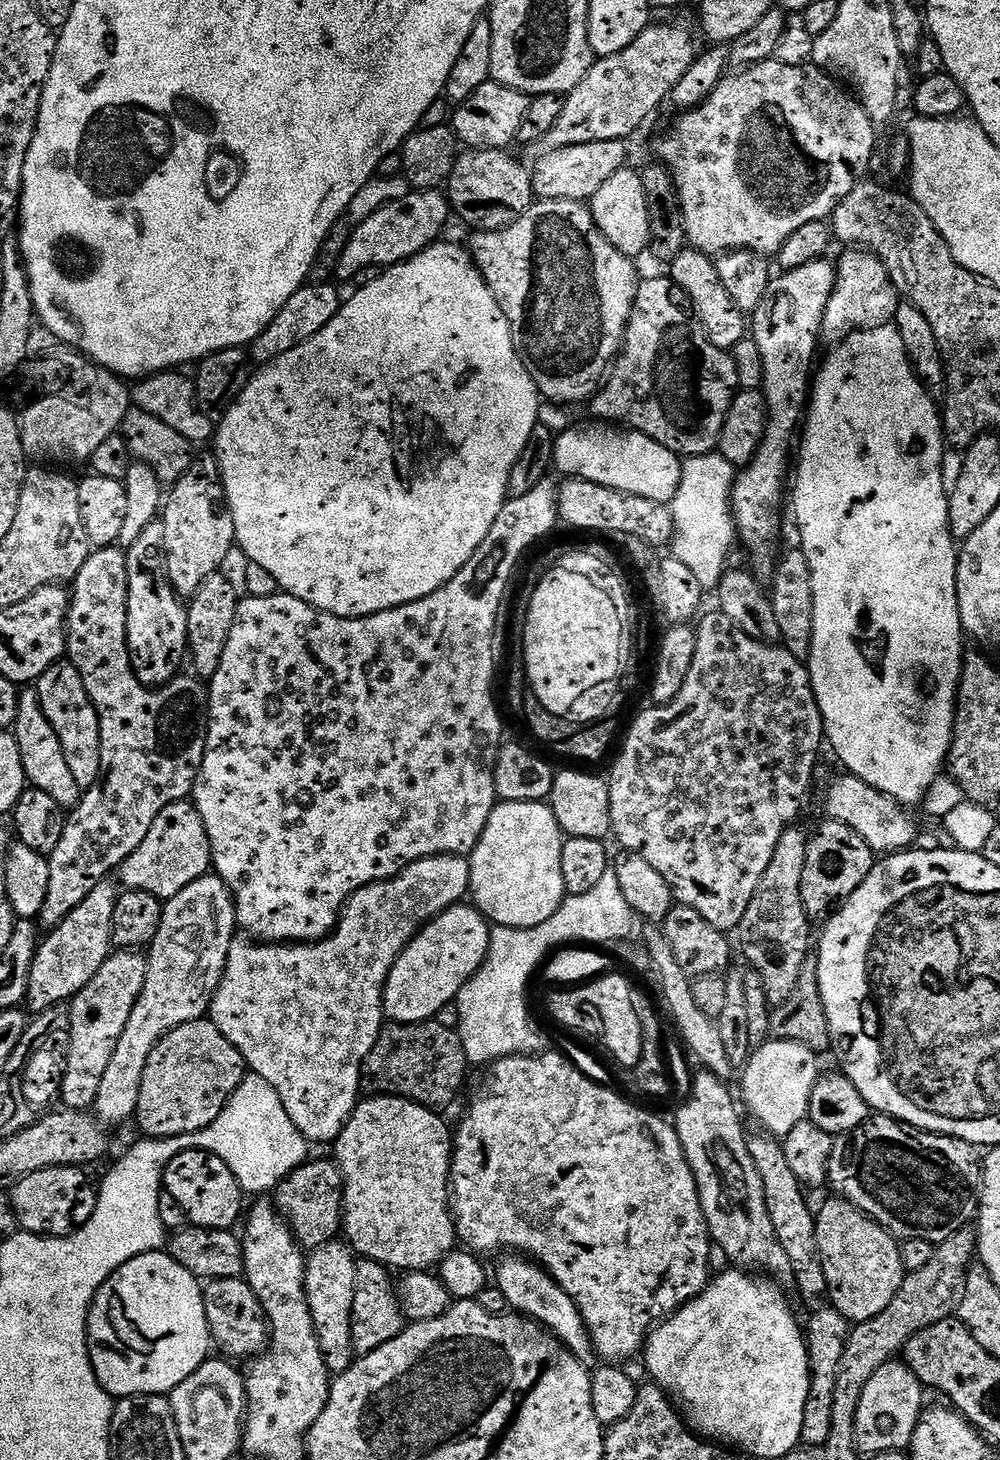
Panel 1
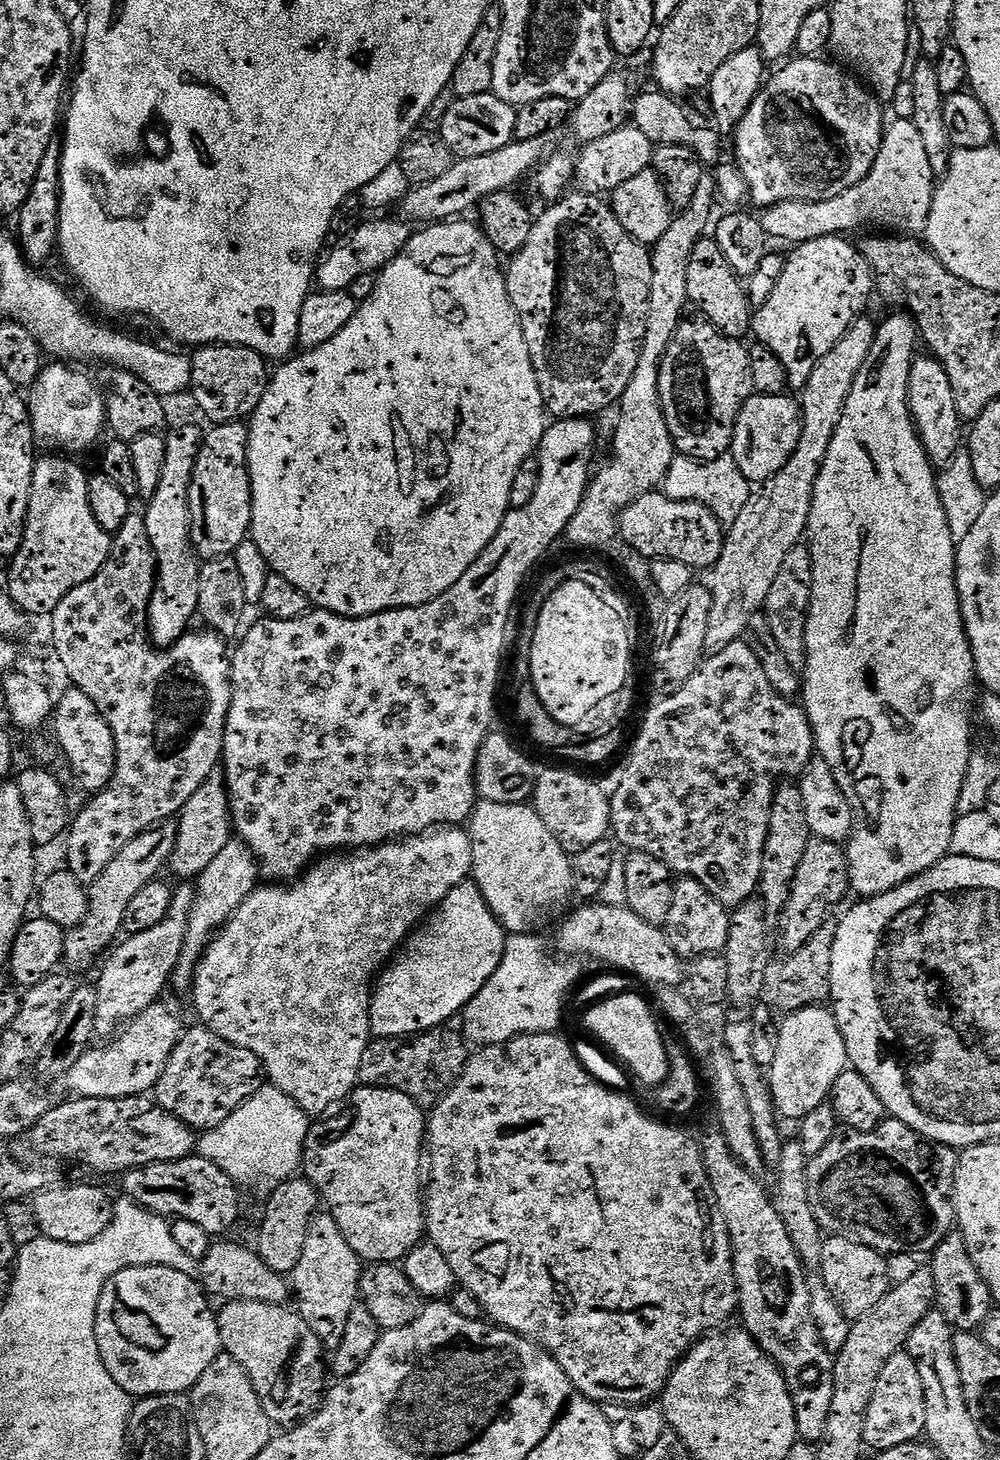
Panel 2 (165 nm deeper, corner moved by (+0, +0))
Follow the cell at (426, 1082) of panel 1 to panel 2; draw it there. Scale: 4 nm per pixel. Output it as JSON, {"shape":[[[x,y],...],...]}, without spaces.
{"shape":[[[441,1026],[417,1036],[373,1039],[362,1054],[359,1083],[370,1088],[393,1088],[421,1106],[431,1105],[456,1083],[470,1055],[461,1033],[450,1029]]]}

